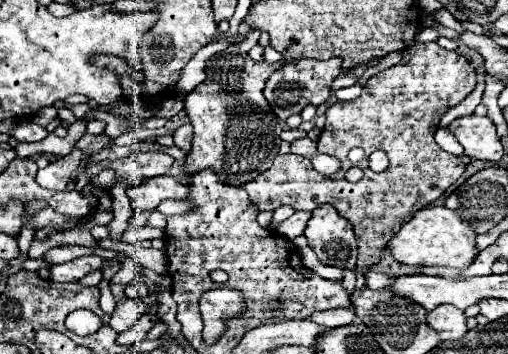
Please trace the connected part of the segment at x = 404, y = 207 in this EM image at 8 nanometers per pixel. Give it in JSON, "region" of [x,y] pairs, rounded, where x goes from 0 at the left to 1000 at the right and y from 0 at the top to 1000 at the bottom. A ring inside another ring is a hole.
{"region":[[[856,119],[797,136],[793,169],[726,220],[707,277],[683,288],[663,282],[640,322],[644,345],[624,395],[624,429],[663,441],[675,463],[671,486],[683,486],[691,472],[711,475],[715,503],[703,520],[683,514],[679,497],[640,503],[616,475],[608,446],[549,435],[522,492],[510,492],[498,514],[478,525],[498,588],[518,599],[561,576],[581,593],[616,593],[628,576],[659,582],[699,644],[707,695],[703,757],[719,768],[746,734],[758,684],[785,650],[805,605],[852,576],[911,492],[911,458],[856,407],[852,350],[860,362],[868,322],[904,294],[935,237],[935,192],[911,153],[884,147]],[[734,424],[754,424],[766,441],[766,469],[750,492],[730,486],[722,469],[722,446]]]}

